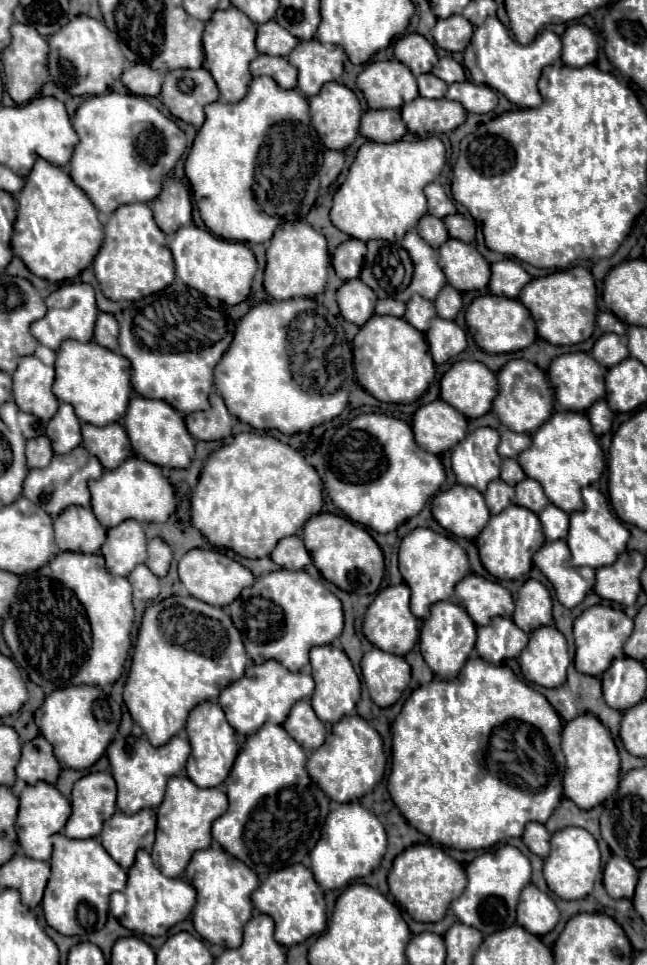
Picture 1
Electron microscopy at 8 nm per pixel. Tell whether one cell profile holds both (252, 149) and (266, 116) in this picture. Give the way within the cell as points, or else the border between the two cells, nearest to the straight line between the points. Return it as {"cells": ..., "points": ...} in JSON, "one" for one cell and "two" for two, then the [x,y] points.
{"cells":"one","points":[[260,133]]}

